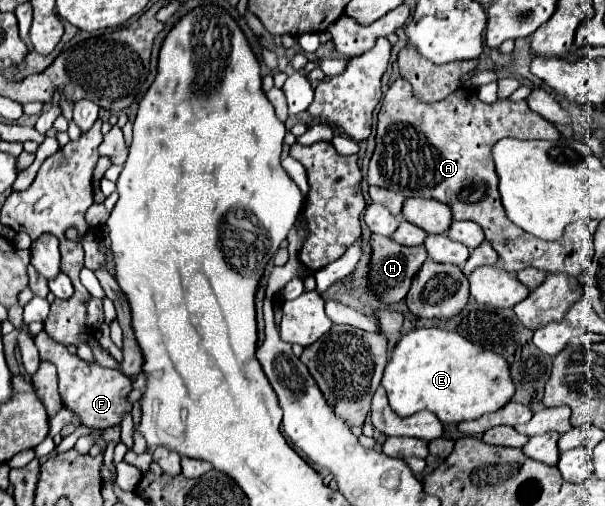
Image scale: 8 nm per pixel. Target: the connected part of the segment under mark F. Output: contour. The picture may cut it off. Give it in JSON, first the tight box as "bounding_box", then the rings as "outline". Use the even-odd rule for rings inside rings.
{"bounding_box":[35,332,133,428],"outline":[[[47,332],[35,336],[35,346],[39,348],[39,358],[53,362],[59,372],[59,392],[63,406],[73,410],[85,426],[91,428],[111,428],[123,420],[123,414],[131,412],[131,402],[127,400],[133,390],[131,380],[113,368],[103,368],[99,364],[89,364],[79,356],[71,354],[65,344],[53,340]]]}

